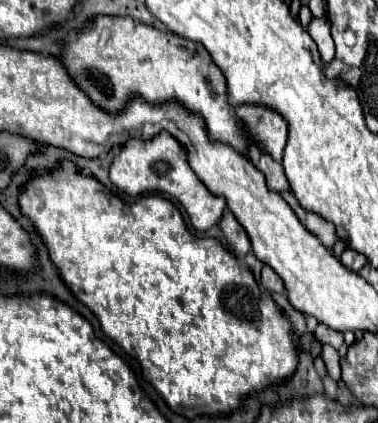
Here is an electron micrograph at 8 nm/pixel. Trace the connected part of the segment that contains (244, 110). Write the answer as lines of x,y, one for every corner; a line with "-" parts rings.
239,105
235,107
235,113
245,123
257,145
275,161
281,161
283,145
289,135
285,119
275,109
265,105

